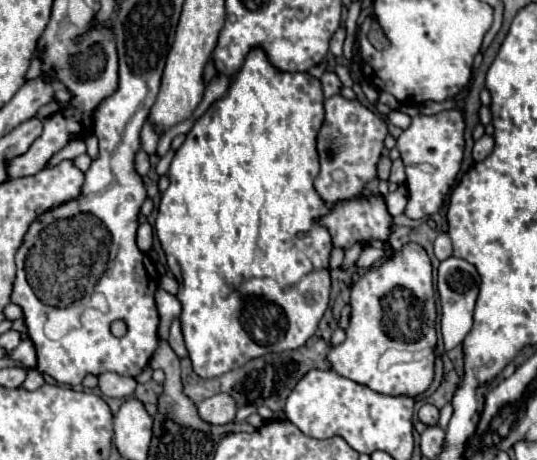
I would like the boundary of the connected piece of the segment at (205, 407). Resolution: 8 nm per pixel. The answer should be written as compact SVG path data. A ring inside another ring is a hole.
M220 392L214 398L206 398L204 402L200 402L198 404L198 412L210 424L234 422L234 416L236 416L234 398L230 394L222 394Z

